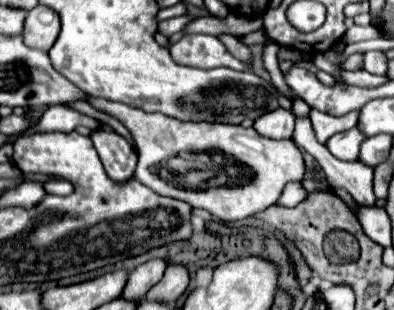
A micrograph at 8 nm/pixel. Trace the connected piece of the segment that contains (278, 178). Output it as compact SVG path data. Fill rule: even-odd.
M88 96L88 102L96 110L118 118L130 130L138 152L136 180L160 196L186 200L190 206L204 208L220 220L242 220L254 212L266 210L276 204L288 182L302 180L304 176L302 154L292 140L270 140L259 135L253 127L182 122L178 118L148 114L140 108L94 96ZM168 168L184 170L178 170L178 178L172 178Z

